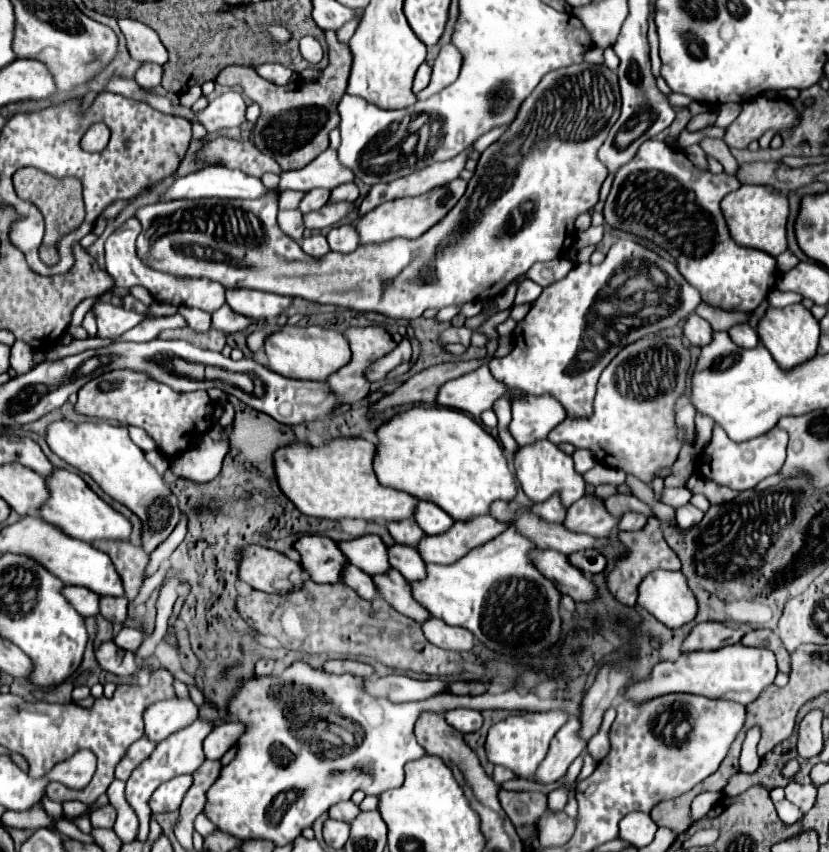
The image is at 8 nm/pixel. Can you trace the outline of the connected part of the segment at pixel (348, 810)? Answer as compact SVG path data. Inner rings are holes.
M344 801L344 803L338 803L338 805L334 805L334 807L328 809L330 819L346 821L346 823L350 823L358 813L360 813L360 809L358 809L358 805L354 805L352 801Z

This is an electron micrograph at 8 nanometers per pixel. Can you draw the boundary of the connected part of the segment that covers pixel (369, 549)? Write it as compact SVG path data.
M362 535L352 541L340 541L338 549L342 549L342 555L350 563L368 575L378 575L390 569L390 563L386 559L388 549L378 535Z

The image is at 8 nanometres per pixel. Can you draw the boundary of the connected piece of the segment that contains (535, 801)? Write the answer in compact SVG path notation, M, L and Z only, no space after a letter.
M500 787L500 803L514 827L534 825L548 807L548 793L546 791L506 791Z

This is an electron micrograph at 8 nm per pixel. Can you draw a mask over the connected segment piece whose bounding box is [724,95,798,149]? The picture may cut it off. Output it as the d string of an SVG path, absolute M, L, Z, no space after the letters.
M758 97L748 101L742 107L738 119L726 129L724 143L728 147L746 149L752 141L760 139L764 131L774 129L776 133L782 129L790 129L798 123L798 113L792 109L792 103L786 99L766 99Z

